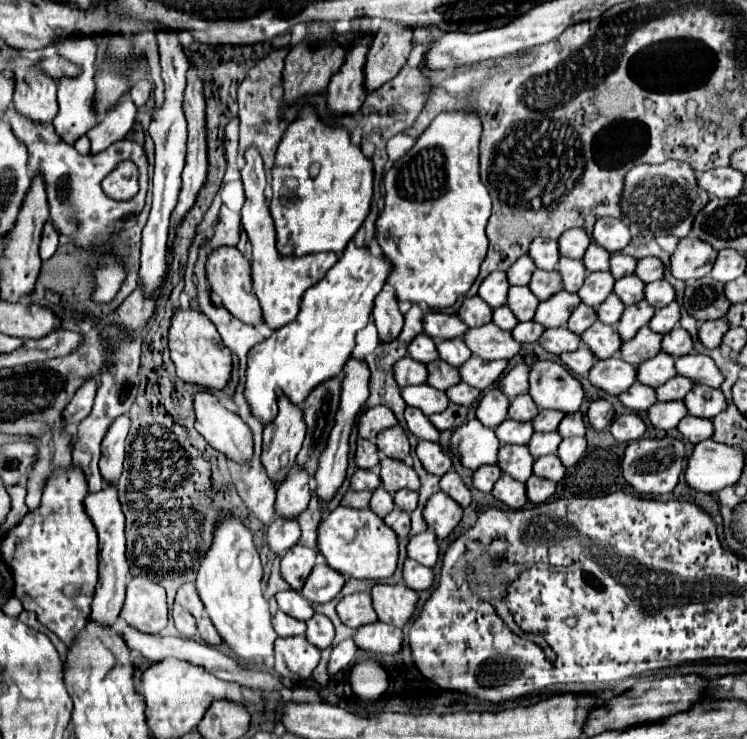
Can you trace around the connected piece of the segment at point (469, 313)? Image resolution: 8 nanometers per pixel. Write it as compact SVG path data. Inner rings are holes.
M466 297L456 313L468 327L480 327L492 321L492 309L480 297Z

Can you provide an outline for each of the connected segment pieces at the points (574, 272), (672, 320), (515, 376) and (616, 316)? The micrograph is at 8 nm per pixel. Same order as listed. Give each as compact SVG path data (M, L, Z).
M566 257L558 261L558 273L562 275L562 283L568 293L578 293L582 281L586 279L586 267L582 265L582 261L566 259Z
M672 301L670 305L666 305L662 309L656 309L648 327L662 335L662 333L668 333L678 321L680 321L680 305L676 301Z
M516 365L514 369L508 371L508 375L504 375L498 383L498 389L508 397L508 399L514 399L522 393L528 391L528 373L530 373L530 367L528 365Z
M614 293L610 297L606 297L606 301L596 309L598 319L602 323L606 323L606 325L616 325L620 321L622 313L624 313L624 305L622 305L622 301Z

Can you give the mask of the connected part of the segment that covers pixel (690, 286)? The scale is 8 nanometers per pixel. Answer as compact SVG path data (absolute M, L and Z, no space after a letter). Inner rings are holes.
M710 275L696 281L688 281L684 291L684 309L696 321L726 317L730 303L724 297L724 285L716 283Z

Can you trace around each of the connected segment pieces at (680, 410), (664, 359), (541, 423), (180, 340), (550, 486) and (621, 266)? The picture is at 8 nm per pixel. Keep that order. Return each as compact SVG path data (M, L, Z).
M670 401L670 403L656 403L648 409L648 419L656 429L674 429L678 421L686 417L686 407L682 401Z
M660 351L658 357L650 357L650 361L642 361L642 365L638 365L636 381L658 389L658 385L664 385L670 377L676 377L674 357Z
M544 409L544 411L540 411L540 413L532 419L532 427L534 427L534 431L550 433L550 431L556 431L558 423L562 421L562 417L564 417L564 413L560 413L560 411Z
M178 307L172 317L172 323L170 323L168 345L170 345L170 355L172 355L172 361L176 363L176 373L180 379L200 383L208 389L226 387L230 373L232 373L230 349L226 349L214 323L204 313L192 309L192 307L188 307L188 309Z
M532 475L526 481L526 495L528 495L528 501L534 505L544 503L554 493L554 489L556 489L554 481L546 481L546 479L540 479L536 475Z
M614 253L614 255L610 257L610 273L612 273L614 279L632 275L634 269L636 269L636 259L634 259L634 257L622 255L622 253Z

